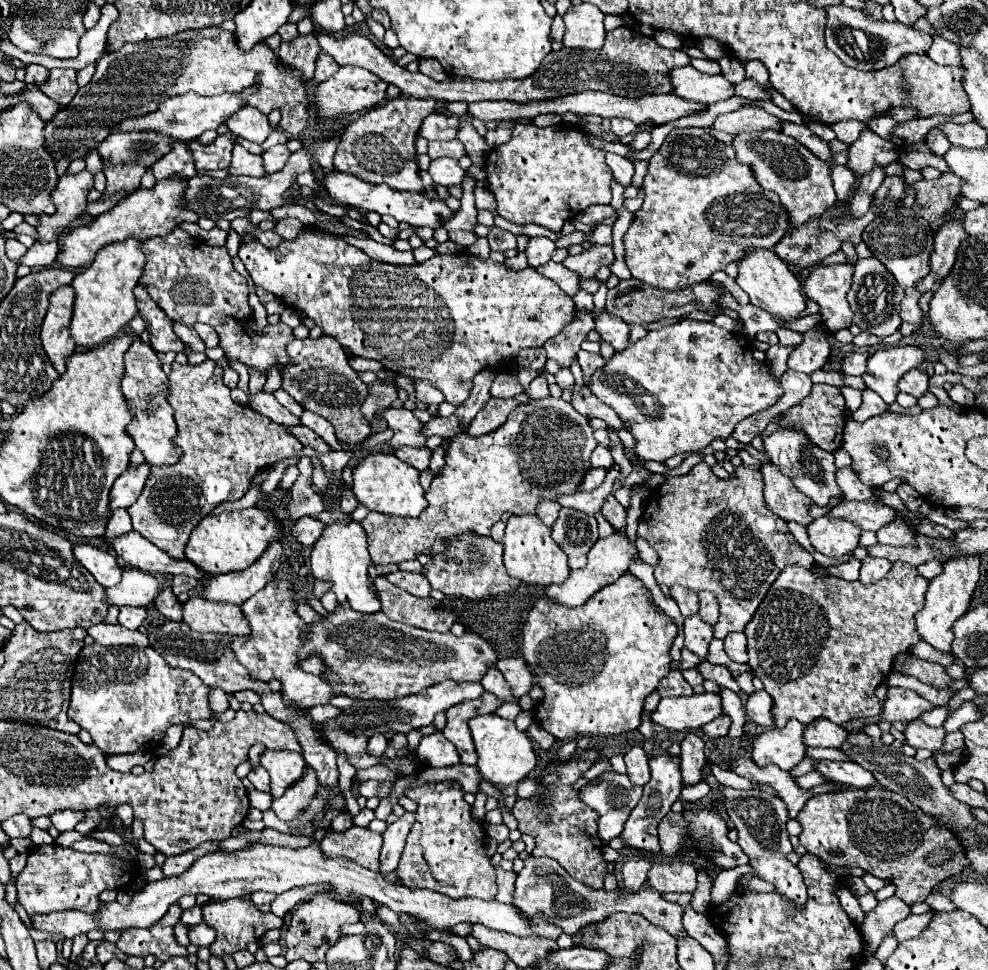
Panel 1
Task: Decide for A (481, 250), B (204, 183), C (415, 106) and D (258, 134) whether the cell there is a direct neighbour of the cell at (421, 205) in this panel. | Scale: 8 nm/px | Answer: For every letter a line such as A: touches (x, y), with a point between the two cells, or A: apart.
A: apart
B: touches (328, 170)
C: touches (376, 184)
D: apart

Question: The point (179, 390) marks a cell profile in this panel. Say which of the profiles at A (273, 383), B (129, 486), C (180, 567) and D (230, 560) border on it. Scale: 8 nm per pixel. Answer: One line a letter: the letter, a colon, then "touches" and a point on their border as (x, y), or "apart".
A: apart
B: touches (142, 488)
C: touches (156, 545)
D: touches (190, 533)

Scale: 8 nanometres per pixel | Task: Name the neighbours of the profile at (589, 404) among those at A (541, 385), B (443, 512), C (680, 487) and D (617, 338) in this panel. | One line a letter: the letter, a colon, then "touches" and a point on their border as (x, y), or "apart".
A: apart
B: touches (580, 412)
C: apart
D: apart

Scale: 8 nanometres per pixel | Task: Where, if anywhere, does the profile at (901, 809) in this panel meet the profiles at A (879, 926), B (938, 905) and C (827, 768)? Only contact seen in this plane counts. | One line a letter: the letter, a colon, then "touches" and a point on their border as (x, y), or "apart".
A: touches (902, 900)
B: touches (930, 893)
C: touches (862, 788)

